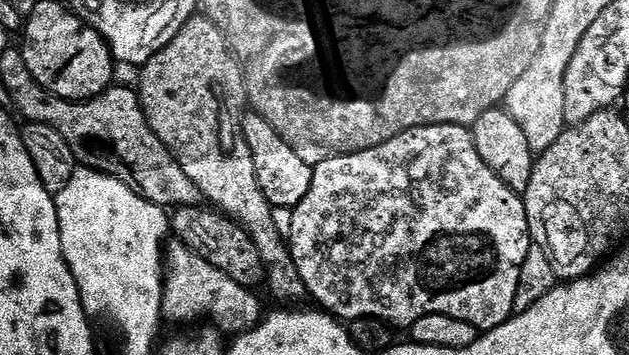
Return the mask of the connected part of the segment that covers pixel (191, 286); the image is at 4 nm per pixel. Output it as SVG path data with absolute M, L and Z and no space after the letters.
M173 242L163 252L163 279L165 296L161 300L161 314L166 321L177 326L193 326L204 316L213 316L212 323L222 333L240 334L261 323L261 304L253 297L254 293L237 284L223 270L215 270L211 262L199 258L186 244Z

